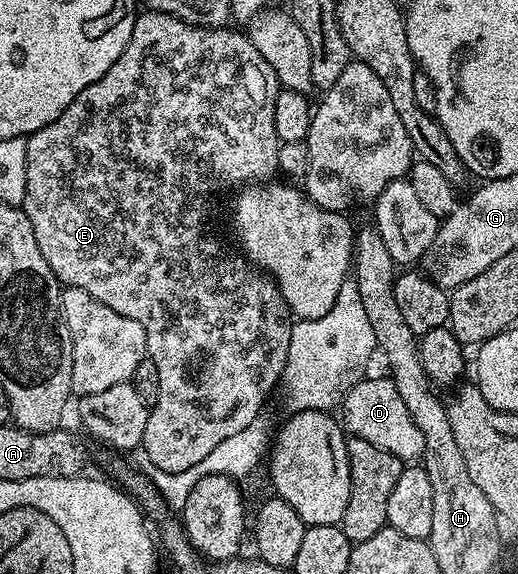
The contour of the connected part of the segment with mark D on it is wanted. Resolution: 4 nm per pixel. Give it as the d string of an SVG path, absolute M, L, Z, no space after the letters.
M390 377L367 378L355 387L350 387L342 399L342 410L341 425L350 437L369 440L369 444L381 448L381 452L397 456L404 464L422 459L425 439L421 436L421 428L413 424L413 416L409 416L409 408L405 408Z

